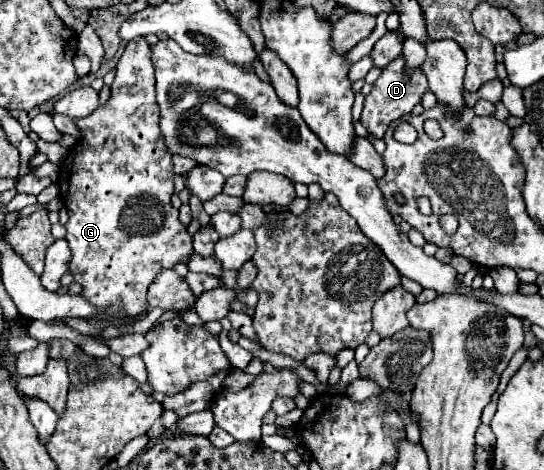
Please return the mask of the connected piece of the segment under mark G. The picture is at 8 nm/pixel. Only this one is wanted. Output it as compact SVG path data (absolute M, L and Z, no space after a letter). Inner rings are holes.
M138 37L138 39L132 39L120 61L118 61L118 71L116 71L116 79L112 83L112 93L108 97L108 101L104 105L98 105L96 111L92 111L88 117L82 117L82 119L72 119L74 125L78 127L80 131L80 139L78 139L78 145L72 147L72 151L68 153L68 157L60 163L60 177L58 177L58 185L60 185L60 197L64 199L66 203L66 209L68 209L68 223L64 225L66 227L66 241L70 243L70 249L72 249L72 261L70 261L70 273L74 277L76 283L82 285L82 297L86 301L90 301L94 307L98 307L100 313L104 313L104 317L124 317L124 315L138 315L142 311L148 309L148 301L146 301L146 291L148 291L148 285L152 283L152 279L156 277L156 273L160 269L172 269L176 263L186 263L188 255L192 253L192 237L188 235L186 227L178 221L178 209L172 207L170 203L170 197L174 193L174 171L172 171L172 155L168 155L168 151L164 151L164 139L160 135L160 127L158 127L158 119L160 119L160 113L158 113L158 107L156 107L156 99L154 99L154 67L152 67L152 49L150 49L150 43L144 39L144 37Z

